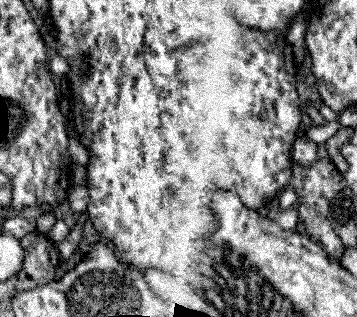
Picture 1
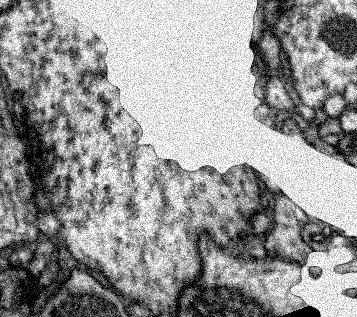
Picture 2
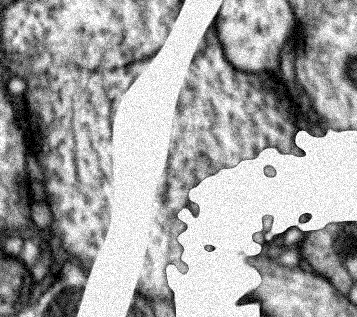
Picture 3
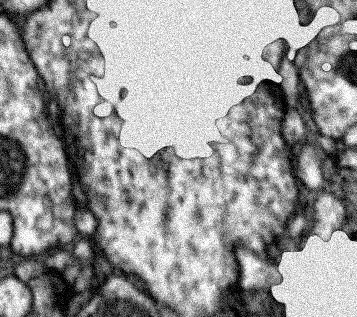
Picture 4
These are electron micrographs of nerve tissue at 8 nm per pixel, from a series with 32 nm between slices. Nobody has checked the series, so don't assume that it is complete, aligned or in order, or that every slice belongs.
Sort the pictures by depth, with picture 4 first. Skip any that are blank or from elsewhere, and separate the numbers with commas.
4, 2, 3, 1

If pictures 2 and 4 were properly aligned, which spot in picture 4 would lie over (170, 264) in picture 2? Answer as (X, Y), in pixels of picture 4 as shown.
(206, 266)

